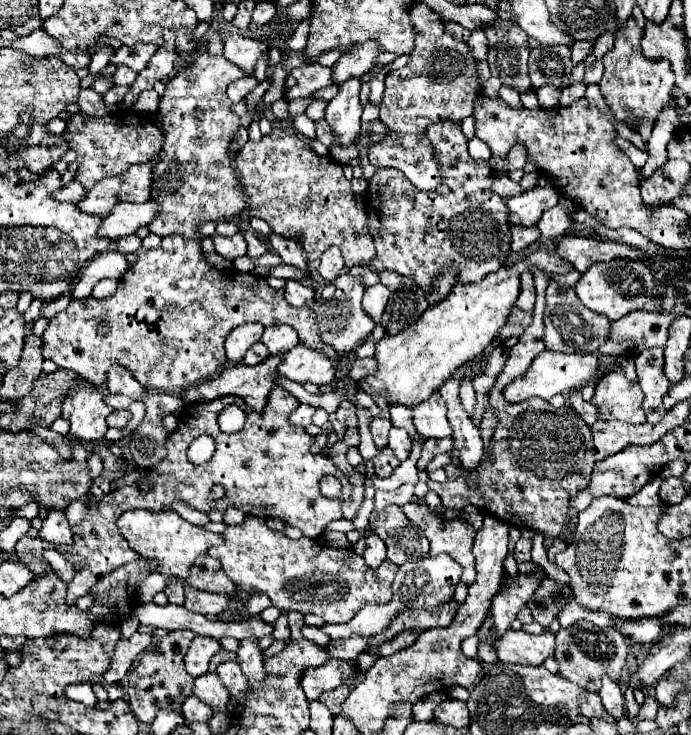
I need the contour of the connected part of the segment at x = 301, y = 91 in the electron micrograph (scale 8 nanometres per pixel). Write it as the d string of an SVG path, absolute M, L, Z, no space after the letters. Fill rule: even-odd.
M318 62L302 64L300 68L294 68L290 74L296 78L296 86L286 90L286 96L290 100L306 98L306 96L314 94L316 90L326 88L326 86L332 84L332 70L318 64Z

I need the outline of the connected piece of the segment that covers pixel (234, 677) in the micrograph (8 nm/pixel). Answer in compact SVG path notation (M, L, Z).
M236 660L222 662L216 672L218 672L222 684L226 686L226 690L230 692L230 696L240 696L240 694L248 688L248 680L246 680L246 676L240 672L240 666L236 664Z

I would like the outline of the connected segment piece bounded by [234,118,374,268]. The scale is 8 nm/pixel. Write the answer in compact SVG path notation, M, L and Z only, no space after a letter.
M280 120L272 122L272 132L264 136L260 142L248 142L236 156L236 172L240 176L242 188L248 196L248 212L250 216L262 218L270 224L270 228L282 236L300 236L302 246L308 254L308 260L318 260L322 252L330 246L340 246L344 262L348 268L356 264L370 264L374 256L374 240L368 230L368 214L364 208L356 206L356 196L350 188L350 180L346 180L342 166L330 156L318 156L302 140L298 140L290 130L280 126Z

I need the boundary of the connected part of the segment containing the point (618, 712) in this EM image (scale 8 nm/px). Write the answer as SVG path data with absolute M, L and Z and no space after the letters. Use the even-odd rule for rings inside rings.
M602 676L602 688L598 692L604 708L616 718L624 718L624 696L622 696L622 690L618 686L616 680L612 680L610 676Z

